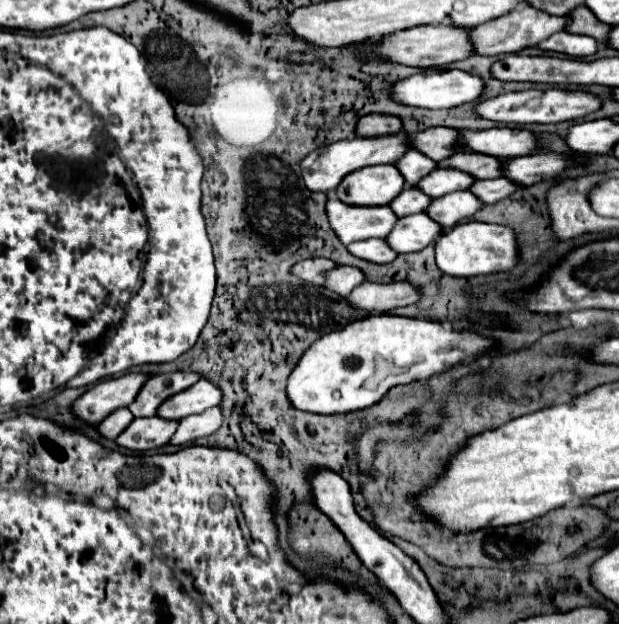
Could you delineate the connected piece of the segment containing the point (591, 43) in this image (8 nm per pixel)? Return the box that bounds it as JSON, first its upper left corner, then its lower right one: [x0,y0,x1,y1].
[534,31,600,59]

